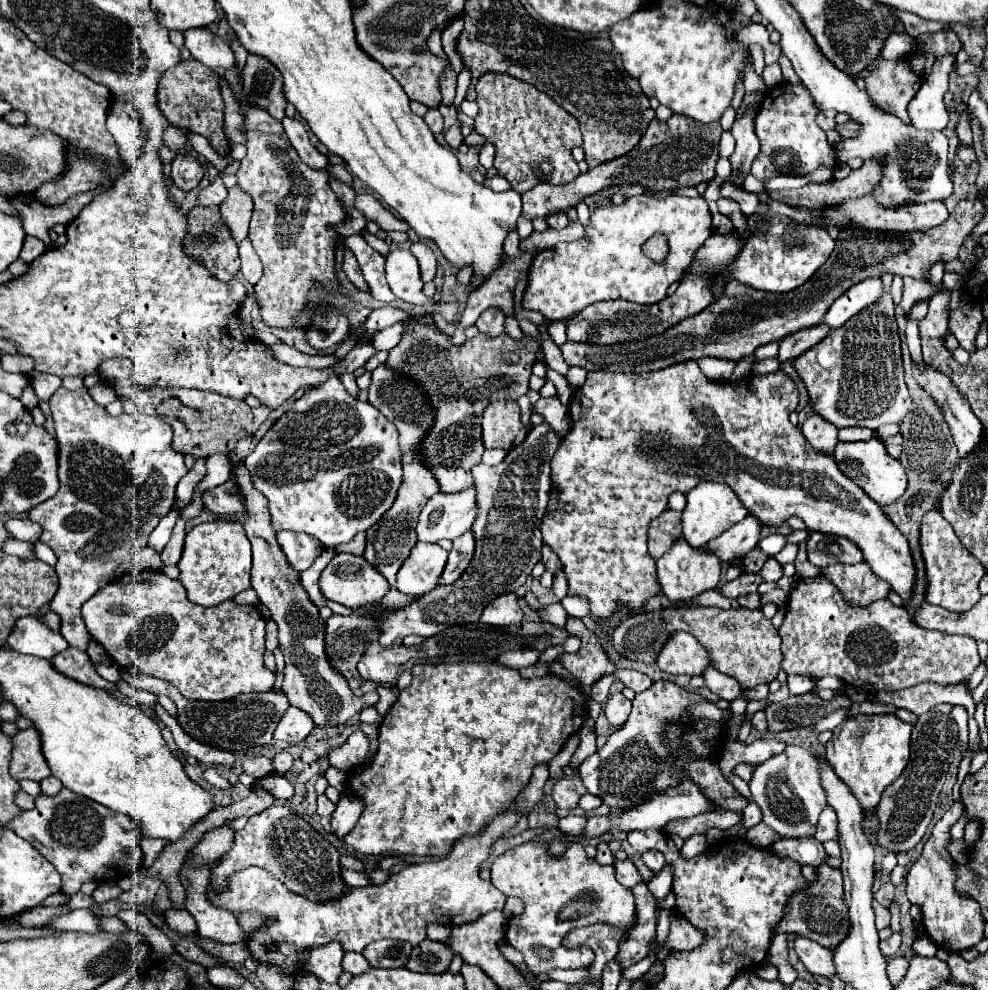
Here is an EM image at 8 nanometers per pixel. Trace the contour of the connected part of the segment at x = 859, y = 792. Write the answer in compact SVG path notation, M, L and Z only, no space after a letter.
M894 713L854 715L832 731L832 739L824 745L824 757L864 809L874 809L882 791L904 771L910 757L910 731L912 725L900 721Z

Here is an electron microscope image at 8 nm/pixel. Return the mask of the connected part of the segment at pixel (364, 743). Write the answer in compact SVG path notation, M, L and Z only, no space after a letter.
M358 729L356 733L352 733L346 743L338 749L334 749L330 755L328 755L328 763L340 771L350 771L352 767L358 767L362 765L364 757L368 753L368 739L366 735Z

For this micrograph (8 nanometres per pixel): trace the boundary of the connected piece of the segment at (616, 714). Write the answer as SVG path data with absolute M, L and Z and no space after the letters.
M614 693L606 705L604 705L604 713L606 713L606 719L612 723L612 725L622 725L628 715L630 715L630 707L632 703L622 695L622 693Z

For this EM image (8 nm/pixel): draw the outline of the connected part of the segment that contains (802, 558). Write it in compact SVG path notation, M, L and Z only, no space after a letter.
M804 540L798 545L798 555L796 555L796 561L794 561L794 565L796 565L796 575L798 575L800 579L804 579L804 577L818 577L818 575L820 575L820 567L814 567L814 565L808 561L806 543L807 540Z

